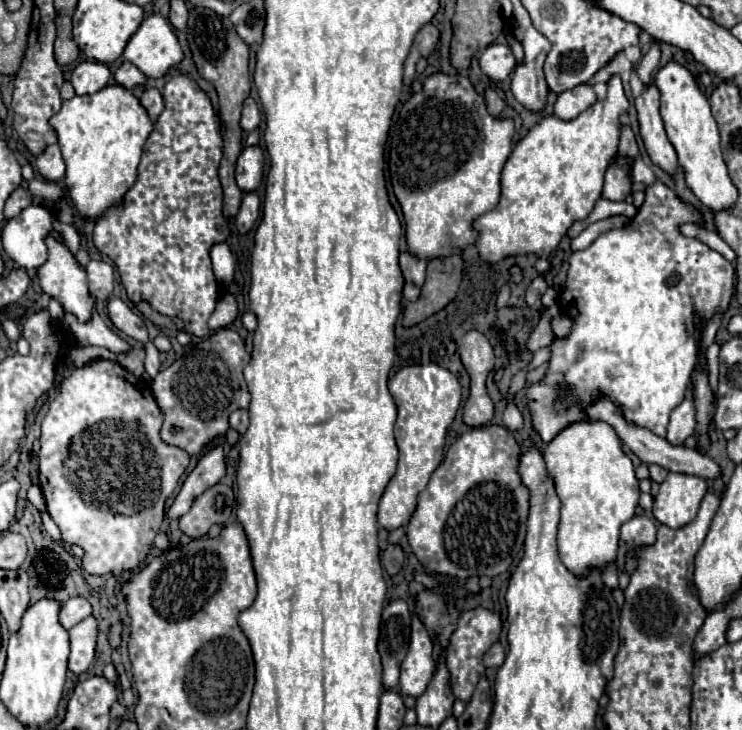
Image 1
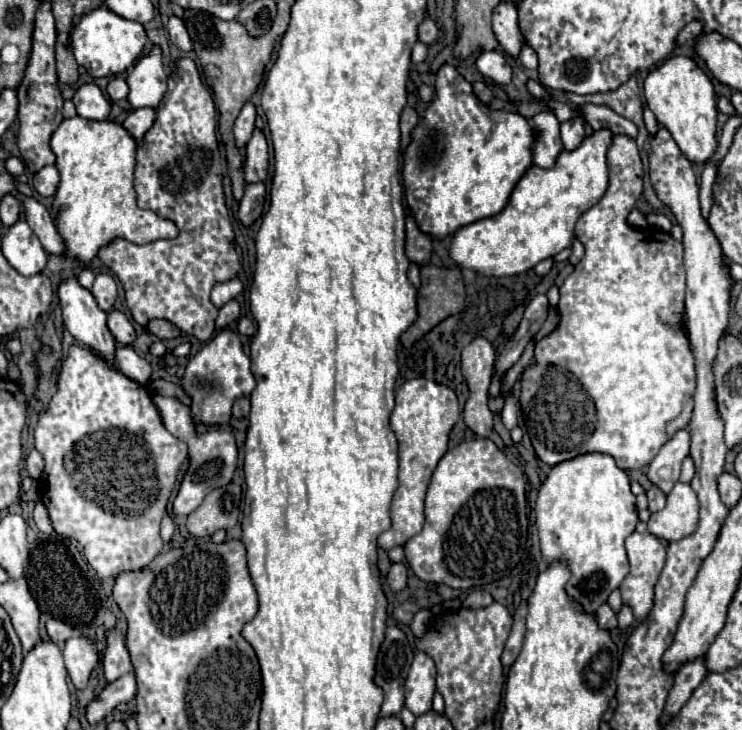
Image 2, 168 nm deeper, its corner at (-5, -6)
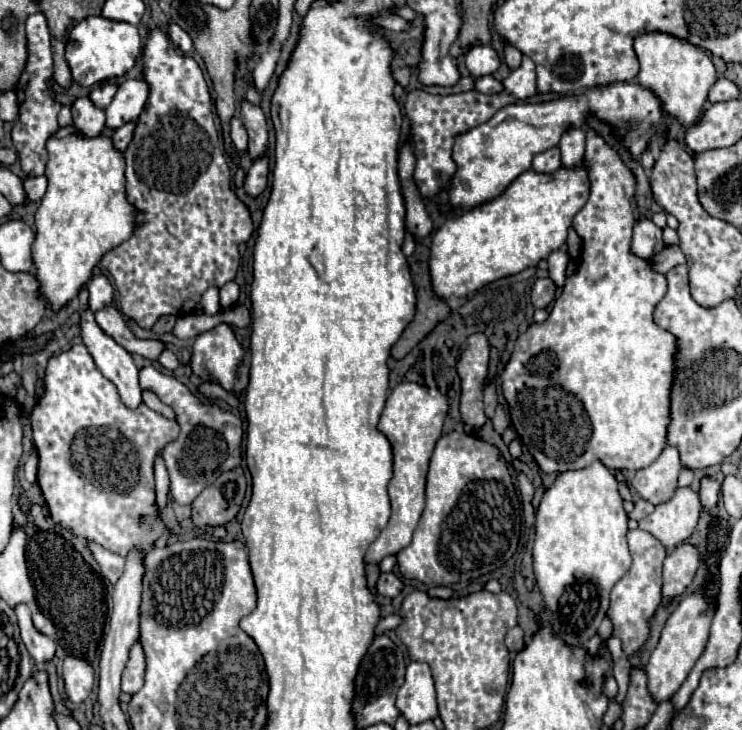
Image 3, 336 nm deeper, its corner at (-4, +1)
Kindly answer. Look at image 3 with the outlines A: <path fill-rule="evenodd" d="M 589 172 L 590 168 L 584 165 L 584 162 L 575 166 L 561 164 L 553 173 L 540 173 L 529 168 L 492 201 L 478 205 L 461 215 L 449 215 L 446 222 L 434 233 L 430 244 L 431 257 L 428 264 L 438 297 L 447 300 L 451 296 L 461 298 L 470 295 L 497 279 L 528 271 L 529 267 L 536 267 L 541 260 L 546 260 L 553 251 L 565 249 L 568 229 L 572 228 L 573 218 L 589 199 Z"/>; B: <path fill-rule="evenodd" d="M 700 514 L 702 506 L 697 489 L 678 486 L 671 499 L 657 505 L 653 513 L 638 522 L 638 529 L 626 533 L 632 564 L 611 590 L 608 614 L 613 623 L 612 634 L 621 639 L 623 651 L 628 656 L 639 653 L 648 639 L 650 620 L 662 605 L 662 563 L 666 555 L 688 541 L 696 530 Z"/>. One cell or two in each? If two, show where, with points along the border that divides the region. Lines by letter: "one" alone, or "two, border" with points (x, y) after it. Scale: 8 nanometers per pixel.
A: one
B: two, border (638, 528), (650, 532), (669, 550)

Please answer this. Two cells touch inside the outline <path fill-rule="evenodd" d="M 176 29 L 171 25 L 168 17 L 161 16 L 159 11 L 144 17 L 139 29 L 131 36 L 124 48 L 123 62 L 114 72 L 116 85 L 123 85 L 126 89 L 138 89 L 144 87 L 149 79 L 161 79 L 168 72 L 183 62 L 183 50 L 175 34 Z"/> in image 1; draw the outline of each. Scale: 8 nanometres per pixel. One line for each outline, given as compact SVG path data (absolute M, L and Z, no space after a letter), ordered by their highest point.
M159 11L144 17L139 29L131 36L124 48L123 57L132 62L149 78L161 79L168 72L183 62L183 50L175 34L176 29L171 25L168 17L161 16Z
M126 59L114 72L116 85L123 85L126 89L138 89L139 84L140 88L144 87L149 79L135 64L128 62Z

